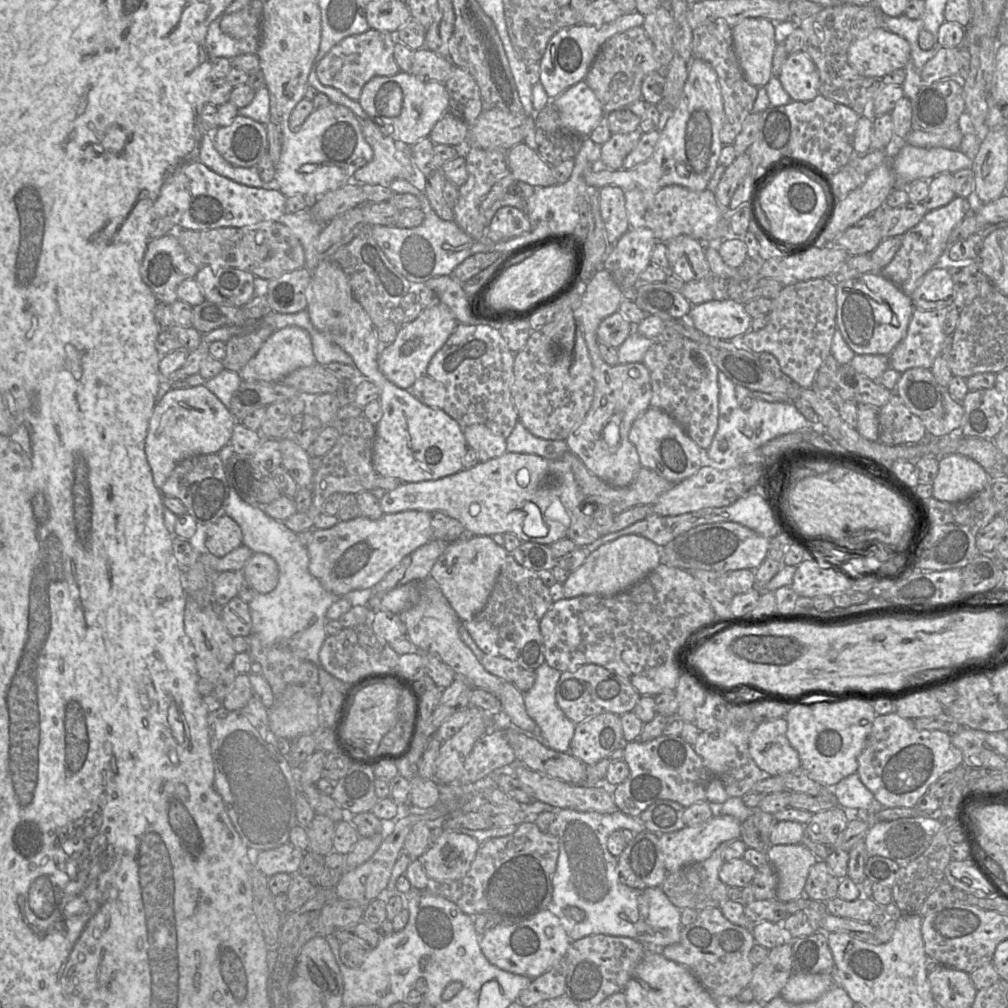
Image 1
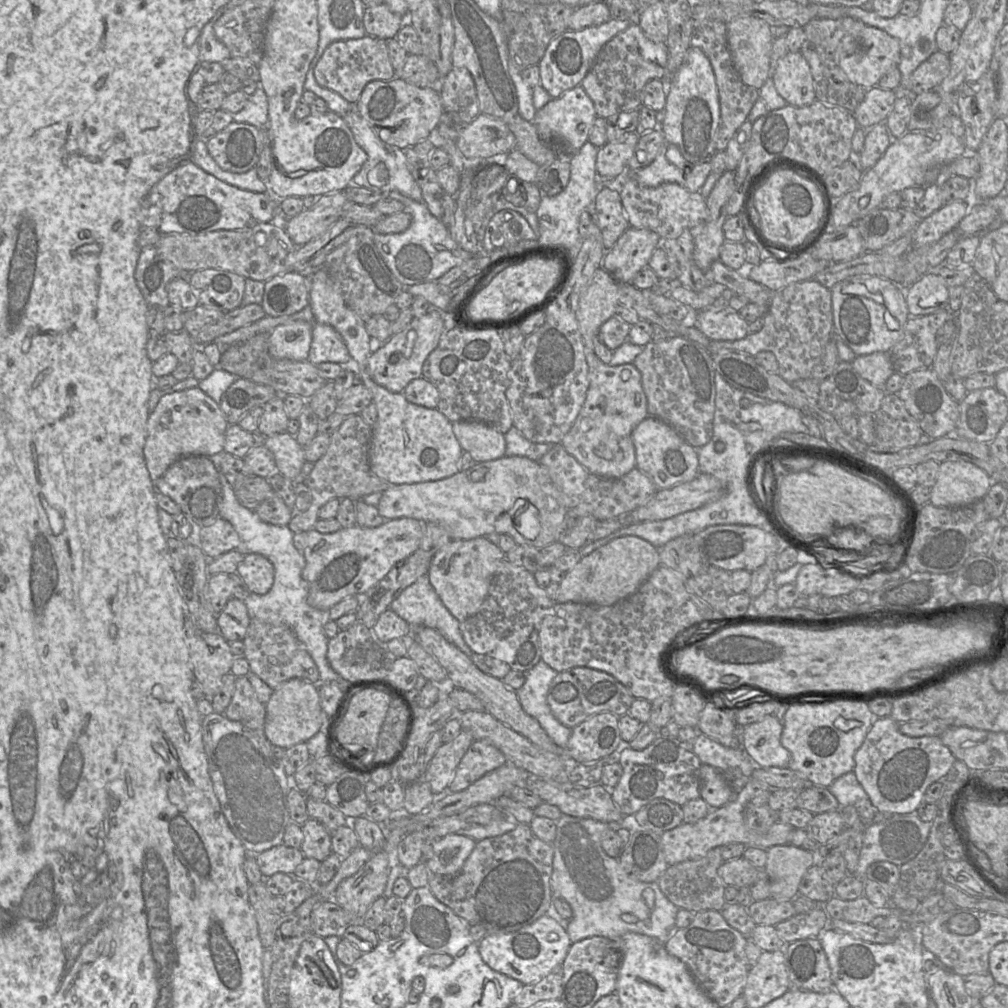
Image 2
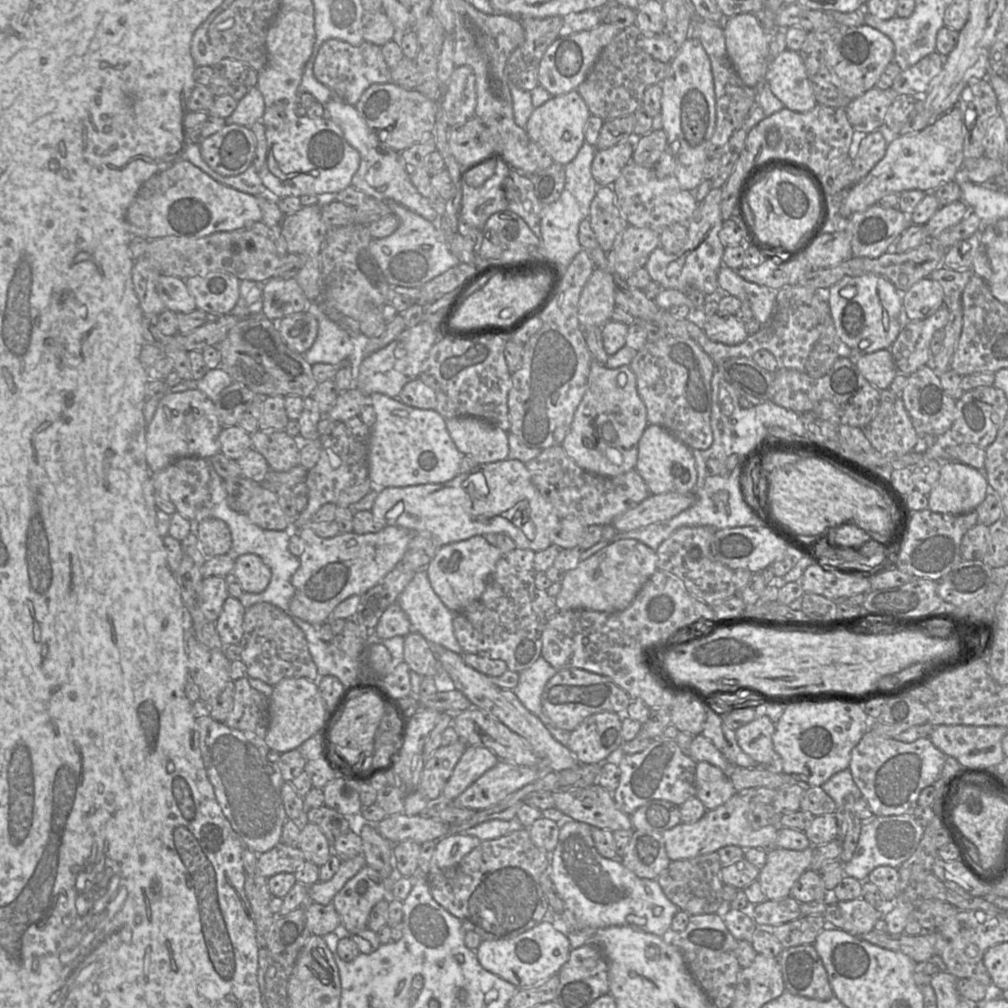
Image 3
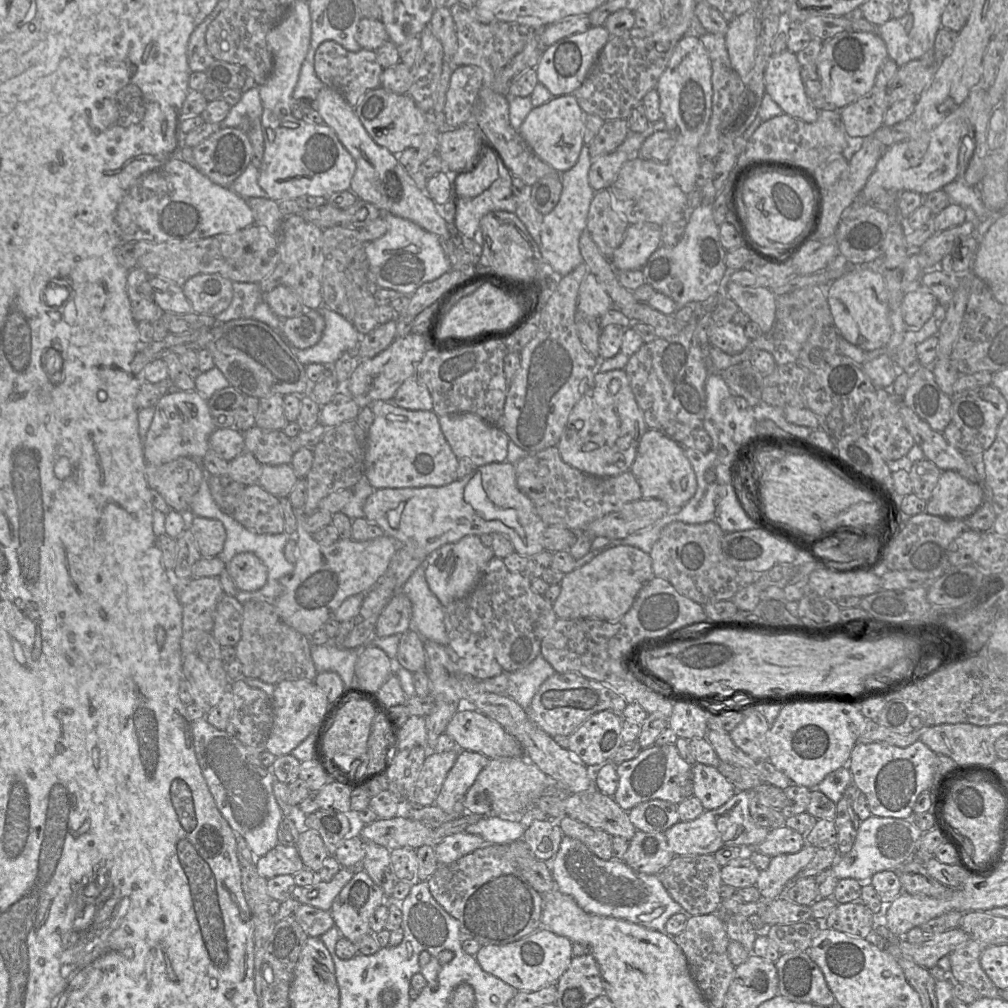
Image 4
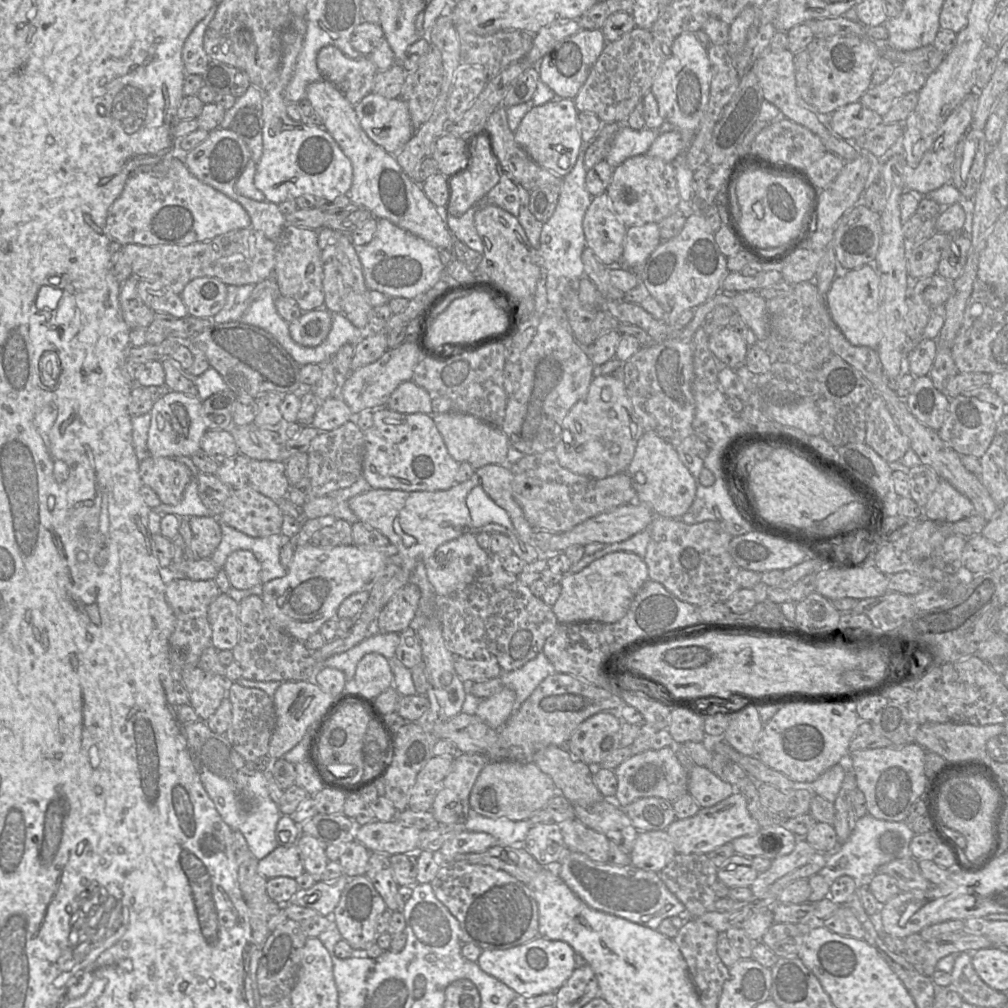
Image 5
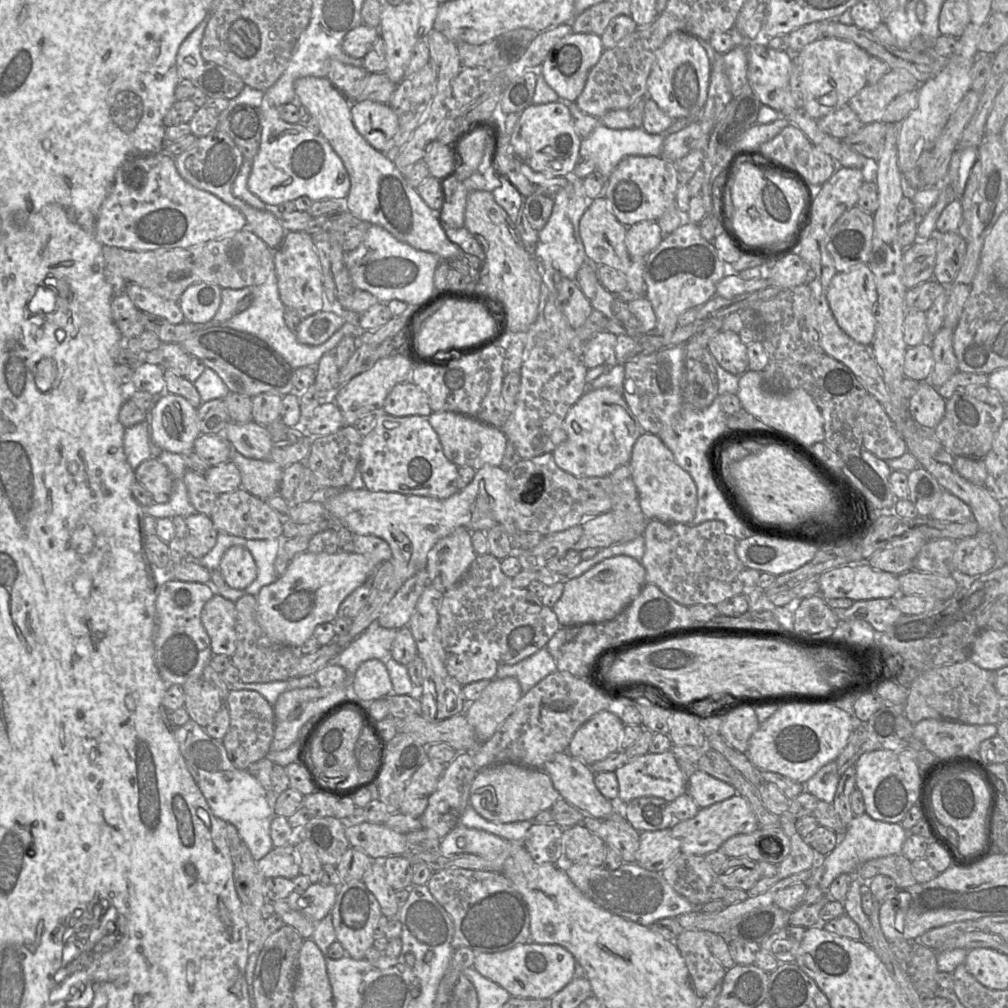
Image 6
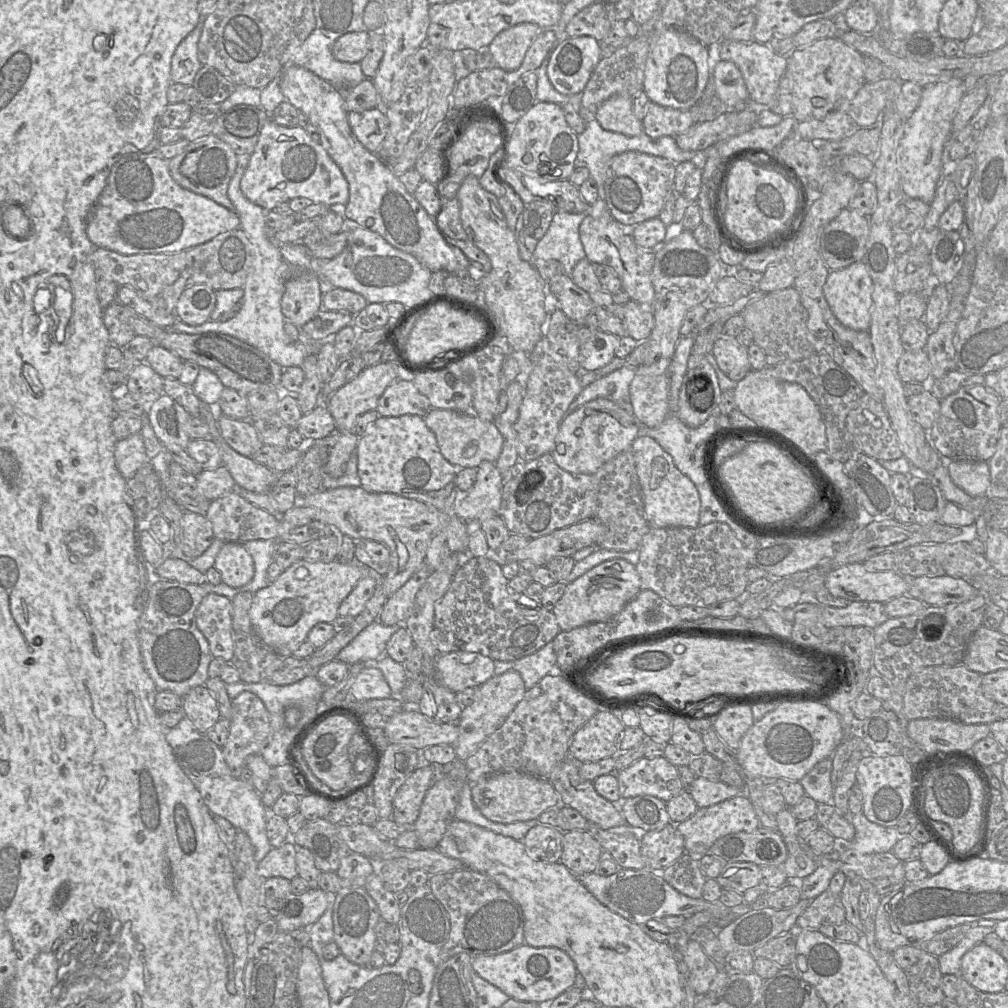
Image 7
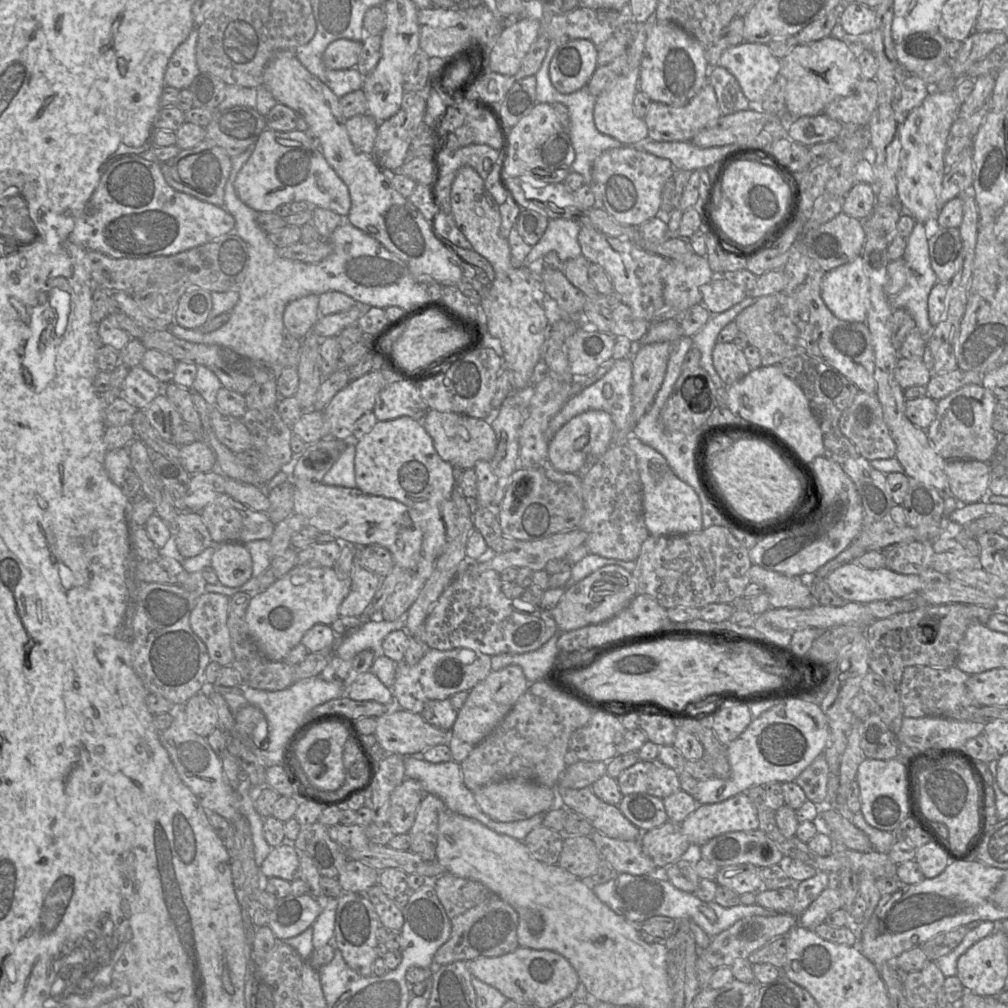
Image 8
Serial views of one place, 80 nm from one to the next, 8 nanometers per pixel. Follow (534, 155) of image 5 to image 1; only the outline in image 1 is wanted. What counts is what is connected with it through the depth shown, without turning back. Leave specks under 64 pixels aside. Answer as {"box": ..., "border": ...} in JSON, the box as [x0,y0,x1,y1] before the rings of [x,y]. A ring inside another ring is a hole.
{"box":[550,80,602,138],"border":[[[585,80],[569,87],[550,104],[558,111],[564,128],[587,138],[602,117],[601,104]]]}

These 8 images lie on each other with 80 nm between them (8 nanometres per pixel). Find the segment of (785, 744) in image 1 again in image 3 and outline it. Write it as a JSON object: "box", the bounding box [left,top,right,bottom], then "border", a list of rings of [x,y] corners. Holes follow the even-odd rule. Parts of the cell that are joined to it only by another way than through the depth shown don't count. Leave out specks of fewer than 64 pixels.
{"box":[735,715,780,768],"border":[[[767,715],[735,730],[739,746],[758,766],[779,768],[780,756],[773,746],[774,732],[775,724]]]}

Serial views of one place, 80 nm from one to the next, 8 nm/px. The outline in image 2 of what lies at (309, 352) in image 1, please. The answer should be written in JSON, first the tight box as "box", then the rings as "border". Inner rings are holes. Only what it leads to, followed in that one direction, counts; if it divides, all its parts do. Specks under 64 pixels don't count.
{"box":[268,320,312,360],"border":[[[296,320],[276,326],[268,335],[268,351],[275,359],[308,360],[312,325]]]}

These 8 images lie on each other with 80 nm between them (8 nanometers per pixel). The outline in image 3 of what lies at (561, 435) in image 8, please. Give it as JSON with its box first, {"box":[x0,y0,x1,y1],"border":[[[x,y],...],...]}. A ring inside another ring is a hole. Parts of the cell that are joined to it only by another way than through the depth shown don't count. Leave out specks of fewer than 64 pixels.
{"box":[561,358,648,477],"border":[[[594,358],[588,386],[561,444],[566,454],[584,469],[603,477],[616,477],[635,469],[638,443],[648,425],[647,411],[629,365],[610,369]]]}

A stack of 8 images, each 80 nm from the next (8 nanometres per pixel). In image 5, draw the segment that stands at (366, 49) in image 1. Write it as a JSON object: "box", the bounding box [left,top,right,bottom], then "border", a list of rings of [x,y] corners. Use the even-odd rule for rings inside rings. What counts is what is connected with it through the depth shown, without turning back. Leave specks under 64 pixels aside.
{"box":[317,45,379,106],"border":[[[331,45],[323,47],[318,52],[317,67],[323,78],[332,83],[353,106],[372,92],[374,77],[379,71],[369,55],[352,59]]]}

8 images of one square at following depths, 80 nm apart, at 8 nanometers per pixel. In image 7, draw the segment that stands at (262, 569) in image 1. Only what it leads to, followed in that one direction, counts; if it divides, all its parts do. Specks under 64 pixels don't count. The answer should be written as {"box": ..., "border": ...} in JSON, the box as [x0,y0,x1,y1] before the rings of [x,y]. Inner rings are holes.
{"box":[214,542,254,588],"border":[[[225,542],[214,563],[221,581],[234,588],[248,584],[254,577],[254,561],[242,543]]]}

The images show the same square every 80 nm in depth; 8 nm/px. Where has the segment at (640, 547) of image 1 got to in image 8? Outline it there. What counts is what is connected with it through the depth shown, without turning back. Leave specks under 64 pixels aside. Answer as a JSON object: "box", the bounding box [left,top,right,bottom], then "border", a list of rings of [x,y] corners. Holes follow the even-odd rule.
{"box":[551,565,637,632],"border":[[[606,565],[567,589],[551,615],[560,631],[569,632],[613,618],[637,594],[636,582],[631,572],[618,565]]]}

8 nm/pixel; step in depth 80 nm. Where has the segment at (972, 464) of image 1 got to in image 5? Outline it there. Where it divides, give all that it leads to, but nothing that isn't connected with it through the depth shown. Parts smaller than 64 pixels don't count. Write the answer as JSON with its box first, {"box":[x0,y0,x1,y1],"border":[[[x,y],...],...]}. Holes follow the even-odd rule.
{"box":[923,479,974,523],"border":[[[941,479],[923,509],[925,518],[940,523],[954,523],[974,513],[971,501],[949,482]]]}

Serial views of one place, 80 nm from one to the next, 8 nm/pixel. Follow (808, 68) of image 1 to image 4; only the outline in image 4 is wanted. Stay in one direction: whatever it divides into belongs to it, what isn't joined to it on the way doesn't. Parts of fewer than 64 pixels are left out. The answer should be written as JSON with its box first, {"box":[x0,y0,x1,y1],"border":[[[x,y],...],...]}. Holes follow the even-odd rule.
{"box":[764,50,819,123],"border":[[[785,50],[772,55],[764,74],[765,92],[783,112],[807,123],[817,120],[819,110],[806,94],[797,54]]]}

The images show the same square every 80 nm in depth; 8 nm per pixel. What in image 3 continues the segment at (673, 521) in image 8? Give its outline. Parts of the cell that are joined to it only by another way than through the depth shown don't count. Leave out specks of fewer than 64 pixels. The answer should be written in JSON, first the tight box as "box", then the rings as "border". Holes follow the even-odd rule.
{"box":[635,423,698,494],"border":[[[648,423],[639,440],[635,469],[645,481],[650,494],[693,494],[696,488],[698,474],[691,449],[666,429],[655,424]]]}

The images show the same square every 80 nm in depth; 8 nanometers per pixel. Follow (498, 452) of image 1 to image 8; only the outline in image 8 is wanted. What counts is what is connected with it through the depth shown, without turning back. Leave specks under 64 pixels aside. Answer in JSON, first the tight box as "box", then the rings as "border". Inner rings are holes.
{"box":[421,409,497,468],"border":[[[428,409],[421,421],[424,429],[433,440],[438,455],[453,467],[474,468],[478,461],[490,461],[496,452],[497,437],[490,420],[470,417],[454,412],[440,412]]]}

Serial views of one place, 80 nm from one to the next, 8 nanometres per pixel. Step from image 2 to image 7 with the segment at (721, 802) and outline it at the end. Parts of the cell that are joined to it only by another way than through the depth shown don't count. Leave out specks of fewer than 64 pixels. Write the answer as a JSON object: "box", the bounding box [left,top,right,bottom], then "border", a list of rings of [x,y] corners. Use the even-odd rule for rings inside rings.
{"box":[688,777,744,808],"border":[[[696,777],[689,786],[688,792],[698,808],[709,807],[744,793],[741,789],[722,781],[713,781],[704,777]]]}

